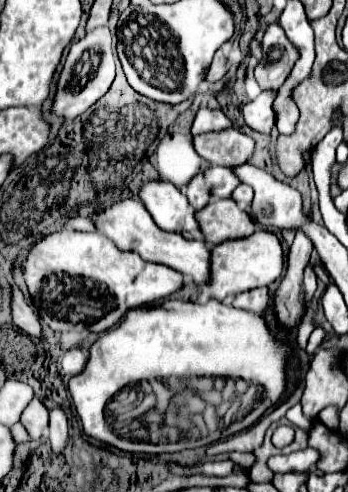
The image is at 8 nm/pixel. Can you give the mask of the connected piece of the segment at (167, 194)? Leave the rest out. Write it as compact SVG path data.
M163 181L143 183L139 197L161 229L173 233L199 233L199 221L195 219L197 209L187 203L187 197L175 185Z

